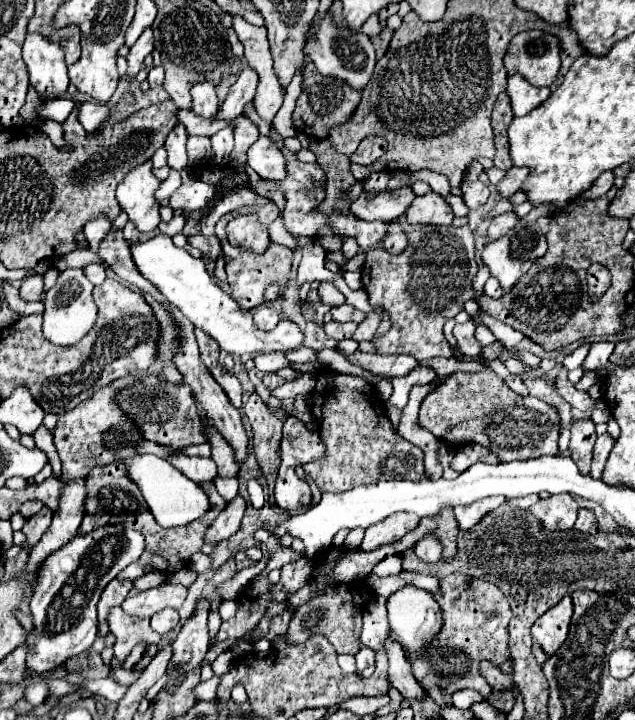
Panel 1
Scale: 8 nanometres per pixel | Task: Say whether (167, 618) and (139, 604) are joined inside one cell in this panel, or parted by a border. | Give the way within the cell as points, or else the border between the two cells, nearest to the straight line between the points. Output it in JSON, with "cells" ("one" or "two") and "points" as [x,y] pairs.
{"cells":"two","points":[[151,618],[152,615],[154,615],[154,613],[158,613],[158,611],[161,611],[162,609],[172,608],[178,610]]}

